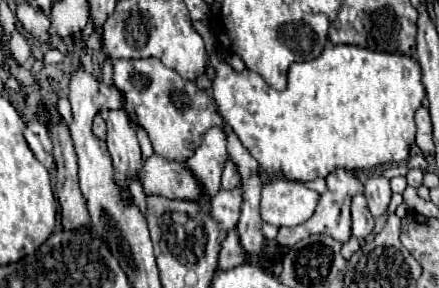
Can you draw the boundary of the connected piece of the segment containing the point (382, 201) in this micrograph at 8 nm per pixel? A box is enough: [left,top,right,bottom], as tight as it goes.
[365,177,391,217]

